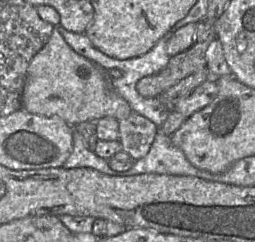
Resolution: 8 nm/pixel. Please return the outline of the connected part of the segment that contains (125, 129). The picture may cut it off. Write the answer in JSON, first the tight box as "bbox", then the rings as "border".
{"bbox":[119,113,158,160],"border":[[[132,113],[119,120],[119,141],[122,150],[134,160],[147,155],[157,134],[158,127],[146,117]]]}

